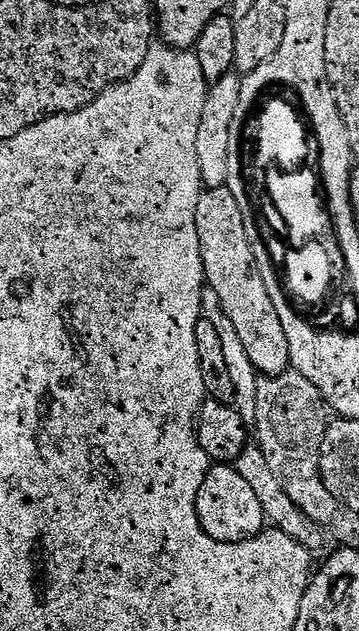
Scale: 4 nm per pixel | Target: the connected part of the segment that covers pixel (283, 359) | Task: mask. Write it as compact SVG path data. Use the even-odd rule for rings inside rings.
M227 189L217 190L215 195L220 211L216 211L215 201L204 193L198 201L196 218L207 286L218 293L218 301L222 301L226 317L234 321L234 329L238 329L238 338L246 348L246 357L250 357L257 372L260 375L280 375L289 370L290 346L278 309L274 309L274 301L270 301L270 284L262 281L260 262L254 257L252 248L252 235L246 229L238 201Z

